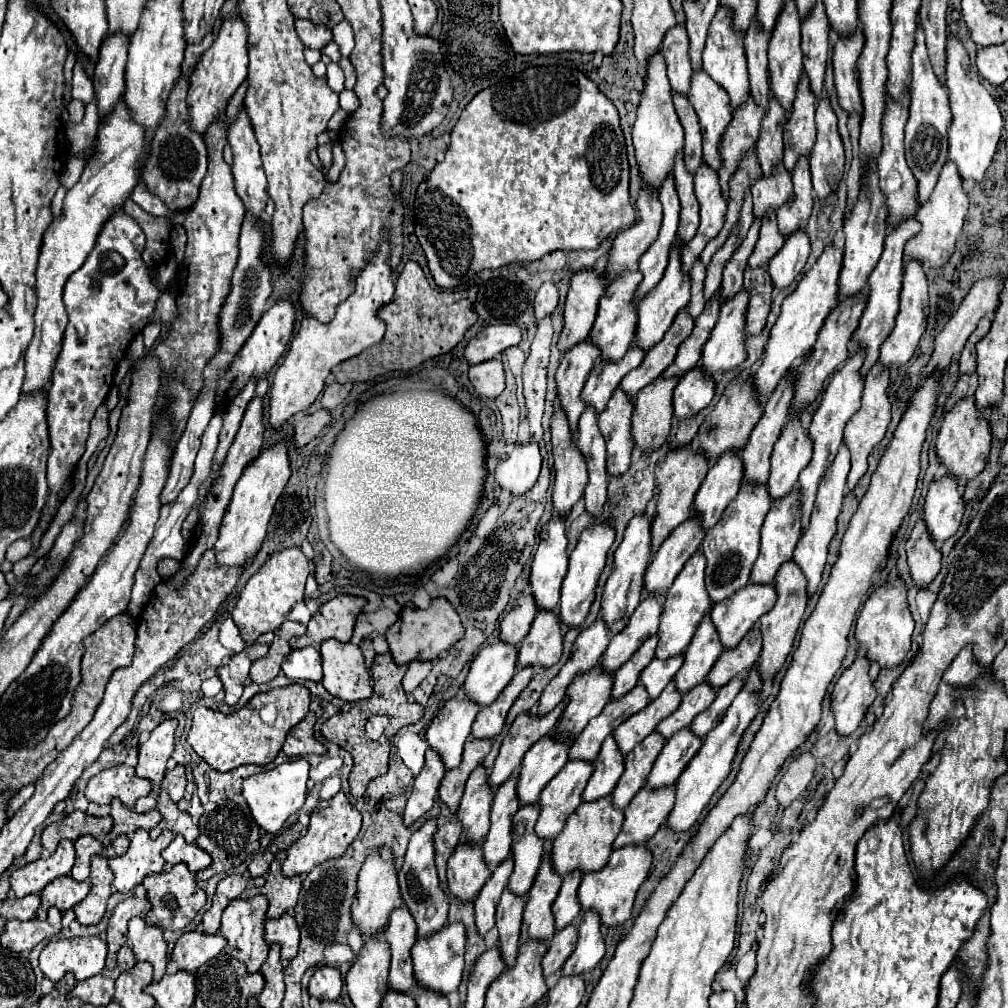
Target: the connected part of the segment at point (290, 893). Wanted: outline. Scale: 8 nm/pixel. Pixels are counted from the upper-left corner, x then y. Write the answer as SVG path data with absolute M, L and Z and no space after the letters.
M279 851L269 867L267 873L267 881L263 887L259 889L247 889L243 893L243 897L251 897L251 895L265 895L269 901L269 909L267 909L267 917L269 919L277 919L283 913L291 911L297 905L299 899L299 891L301 891L301 877L285 877L281 873L281 863L285 859L285 851Z

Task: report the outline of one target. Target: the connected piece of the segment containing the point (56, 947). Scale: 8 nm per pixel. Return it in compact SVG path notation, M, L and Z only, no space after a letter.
M99 937L57 939L45 945L39 955L39 967L47 979L57 983L65 973L73 973L77 981L89 979L103 971L107 945Z

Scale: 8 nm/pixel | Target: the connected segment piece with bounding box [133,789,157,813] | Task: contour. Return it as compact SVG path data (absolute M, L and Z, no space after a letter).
M155 789L153 793L149 793L147 797L143 797L143 799L139 799L139 801L135 803L135 807L133 807L133 811L135 811L135 813L147 813L147 811L151 811L151 809L155 809L155 801L157 801L157 789Z

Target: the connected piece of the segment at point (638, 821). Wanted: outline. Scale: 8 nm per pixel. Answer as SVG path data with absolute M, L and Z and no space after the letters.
M647 785L631 799L625 809L625 821L617 835L613 849L623 845L647 843L655 831L665 823L667 813L675 805L675 785L647 789Z

